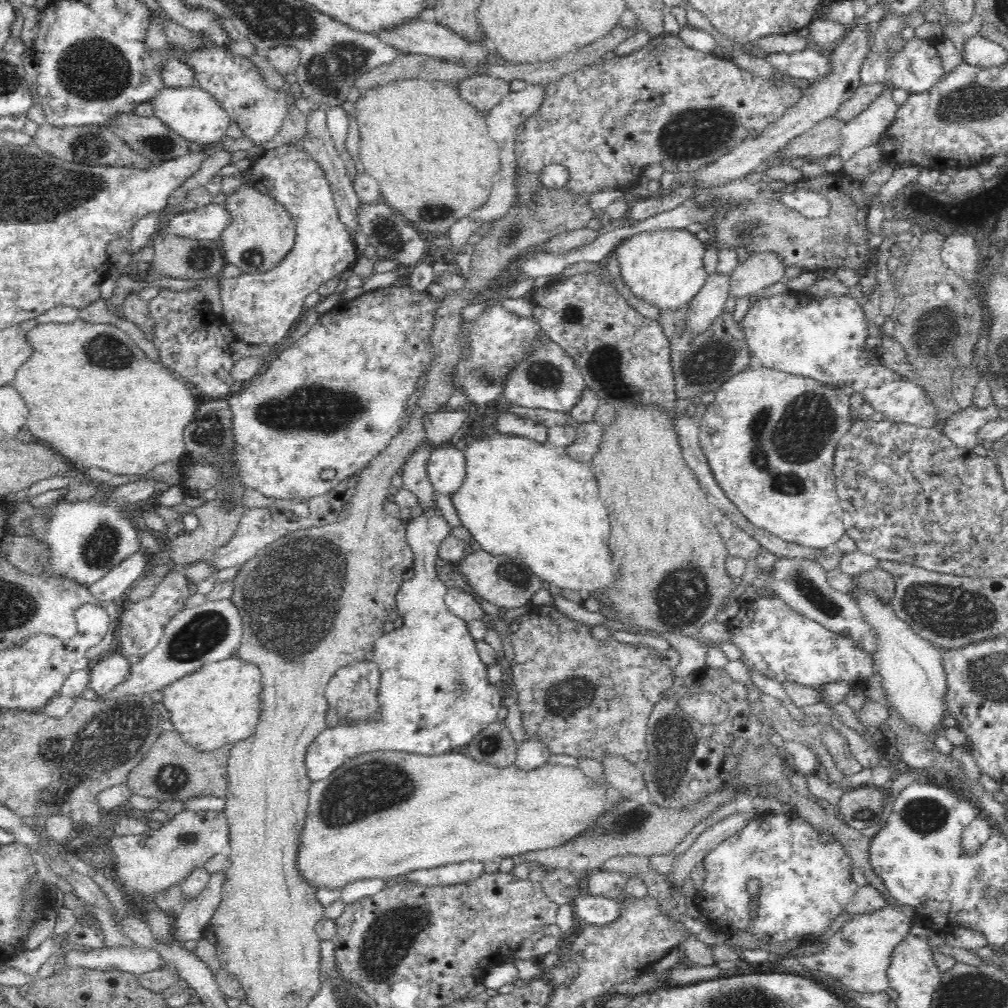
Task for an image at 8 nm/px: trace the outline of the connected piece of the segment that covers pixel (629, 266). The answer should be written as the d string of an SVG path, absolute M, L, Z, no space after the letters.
M661 228L654 232L640 232L622 241L613 251L613 257L619 262L620 276L630 292L637 298L654 304L661 311L676 310L680 306L689 304L700 292L709 277L702 261L704 252L706 252L705 243L696 234L688 232L686 228Z

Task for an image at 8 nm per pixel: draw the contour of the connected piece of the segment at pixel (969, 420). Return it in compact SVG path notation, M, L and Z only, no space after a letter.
M992 403L990 406L968 407L962 409L961 412L953 414L948 419L944 419L940 424L940 430L948 435L958 446L963 446L970 451L980 443L976 432L982 428L984 424L988 424L991 420L1000 417L1000 405Z

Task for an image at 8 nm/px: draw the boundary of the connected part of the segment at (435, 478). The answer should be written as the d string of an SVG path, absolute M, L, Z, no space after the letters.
M456 443L434 449L428 464L428 476L435 492L452 497L466 480L466 456L462 446Z

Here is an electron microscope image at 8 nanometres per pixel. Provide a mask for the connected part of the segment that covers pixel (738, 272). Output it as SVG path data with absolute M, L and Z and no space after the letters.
M776 251L749 253L747 260L739 263L730 274L730 294L735 298L749 297L782 280L784 272L786 263L776 255Z

